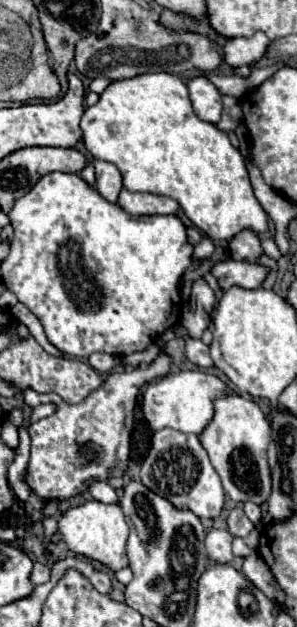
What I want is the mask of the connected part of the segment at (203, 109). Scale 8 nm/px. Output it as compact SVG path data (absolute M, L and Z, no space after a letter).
M196 76L188 82L188 92L196 116L204 122L218 124L222 114L222 94L216 86L206 76Z

